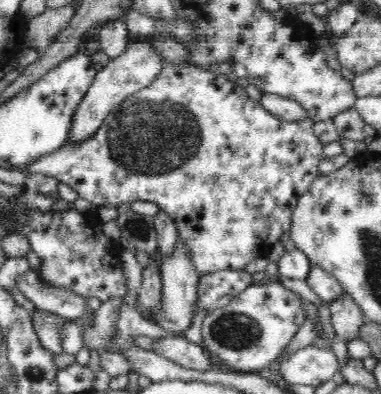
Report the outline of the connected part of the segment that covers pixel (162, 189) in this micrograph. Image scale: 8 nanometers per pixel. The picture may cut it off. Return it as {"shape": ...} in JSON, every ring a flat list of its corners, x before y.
{"shape":[[167,63,150,86,144,88,143,91,130,95,130,98,116,107,116,112,112,112,112,116,108,116,104,120,104,128,100,128,97,135,90,141,78,147,72,147,66,142,54,155,48,155,39,163,26,166,24,171,26,173,42,173,57,178,62,184,67,184,70,188,76,190,80,197,90,201,98,209,118,208,120,203,130,204,134,200,155,202,160,208,160,212,164,212,177,228,185,256,189,258,189,262,193,263,193,268,198,275,204,276,220,271,242,270,254,258,268,254,272,244,280,238,282,232,290,232,292,214,295,211,296,203,299,202,300,196,310,190,312,181,320,175,318,166,325,158,323,154,325,145,317,140,313,129,314,124,309,117,302,122,284,122,279,117,273,116,270,112,263,110,259,102,251,100,246,95,244,88,235,84,231,78,226,80,220,75,214,75,212,71,202,71,200,67,177,67,174,63]]}

